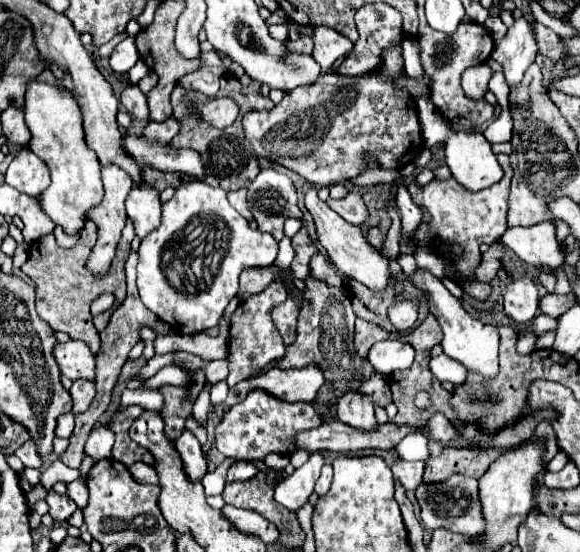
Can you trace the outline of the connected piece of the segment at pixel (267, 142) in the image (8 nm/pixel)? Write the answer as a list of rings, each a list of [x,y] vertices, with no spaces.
[[[390,47],[382,55],[382,73],[366,75],[366,77],[342,77],[338,73],[320,75],[318,83],[310,87],[296,87],[292,93],[284,95],[284,99],[272,111],[250,111],[244,117],[246,139],[252,143],[254,153],[258,157],[266,157],[274,163],[280,163],[314,185],[336,185],[350,177],[356,177],[366,161],[362,159],[362,151],[372,151],[378,157],[378,163],[386,169],[402,169],[412,163],[422,151],[422,131],[418,123],[418,111],[414,107],[412,97],[396,89],[392,85],[394,75],[404,69],[402,49]]]

